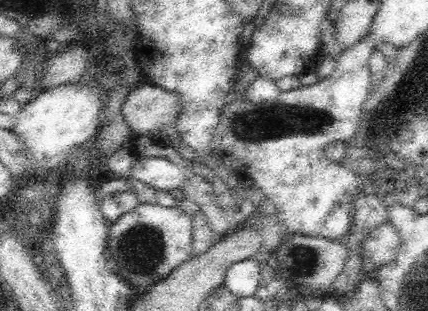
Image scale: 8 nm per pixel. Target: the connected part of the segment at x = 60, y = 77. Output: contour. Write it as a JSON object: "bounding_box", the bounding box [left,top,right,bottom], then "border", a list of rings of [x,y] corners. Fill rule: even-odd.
{"bounding_box":[40,47,88,87],"border":[[[65,47],[64,53],[57,51],[57,54],[46,62],[46,74],[40,80],[42,87],[58,87],[66,83],[79,83],[88,67],[88,48]]]}

